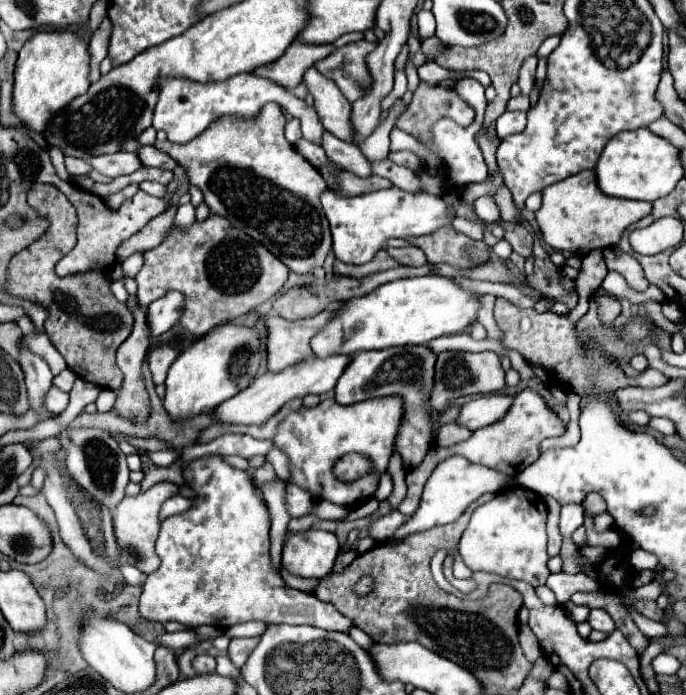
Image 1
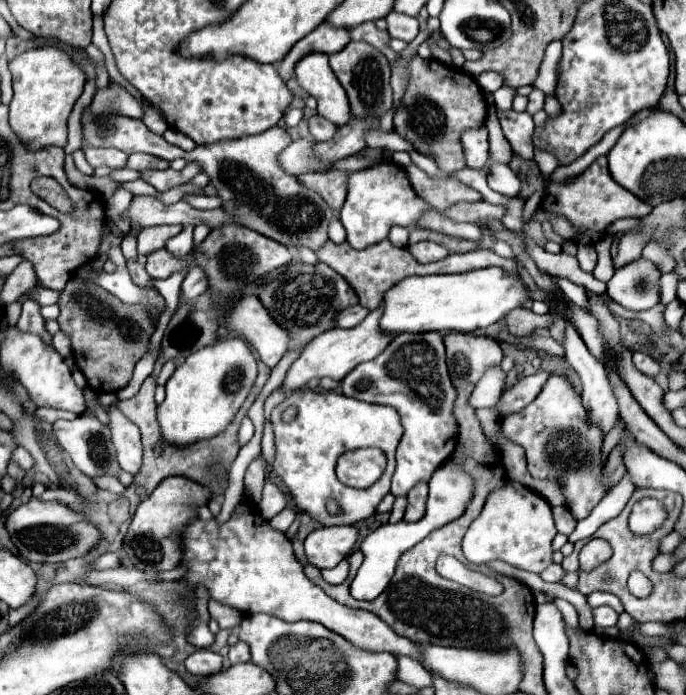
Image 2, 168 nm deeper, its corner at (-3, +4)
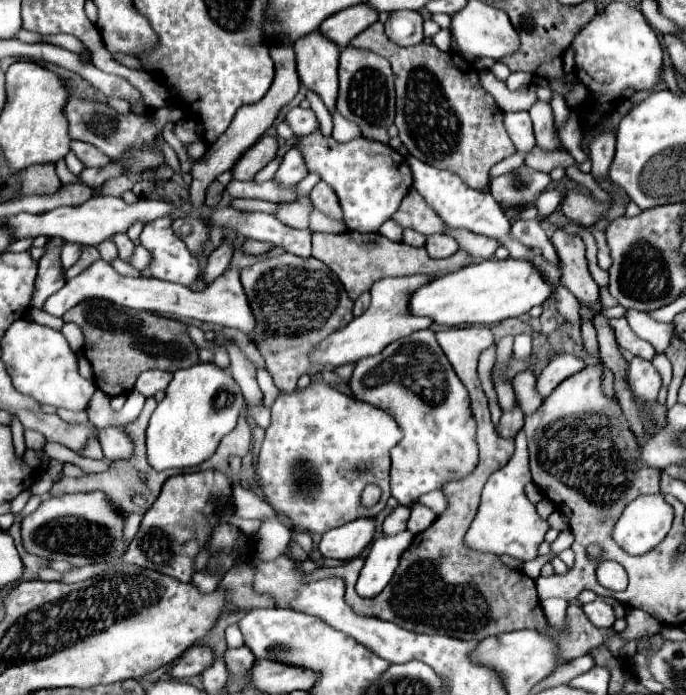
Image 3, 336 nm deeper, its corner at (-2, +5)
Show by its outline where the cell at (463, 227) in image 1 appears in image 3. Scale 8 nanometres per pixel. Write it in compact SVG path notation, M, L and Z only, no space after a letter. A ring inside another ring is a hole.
M410 189L410 193L404 197L400 203L398 211L392 215L392 219L402 225L404 229L416 229L422 235L434 235L434 233L444 233L444 221L426 205L426 201L420 197L416 189Z

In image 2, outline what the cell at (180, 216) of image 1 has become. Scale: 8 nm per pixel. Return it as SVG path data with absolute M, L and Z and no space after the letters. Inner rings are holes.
M183 224L183 230L175 238L171 238L165 248L171 250L173 254L179 254L179 256L191 252L191 248L193 248L193 226Z

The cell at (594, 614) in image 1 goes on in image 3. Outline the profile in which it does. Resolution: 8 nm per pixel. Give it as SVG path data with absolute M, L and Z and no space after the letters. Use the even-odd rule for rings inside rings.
M600 597L592 603L586 603L582 605L586 617L600 629L610 629L614 625L614 611L608 603L604 603Z

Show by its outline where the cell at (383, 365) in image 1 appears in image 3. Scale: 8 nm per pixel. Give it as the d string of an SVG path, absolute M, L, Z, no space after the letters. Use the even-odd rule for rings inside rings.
M430 329L402 337L390 343L382 353L358 361L354 375L350 379L350 389L356 399L390 413L398 421L398 427L404 433L404 439L390 453L392 457L390 487L392 487L392 497L396 497L400 505L412 505L420 495L442 489L444 483L448 481L464 479L478 465L476 421L472 417L468 391L454 373L452 365L448 363L446 355L442 353Z

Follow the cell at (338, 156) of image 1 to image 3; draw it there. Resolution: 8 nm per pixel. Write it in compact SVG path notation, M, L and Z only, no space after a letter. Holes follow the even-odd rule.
M294 107L286 113L284 121L290 125L290 129L294 131L296 137L302 137L306 133L312 133L318 127L318 119L314 115L312 109L302 109L302 107Z

